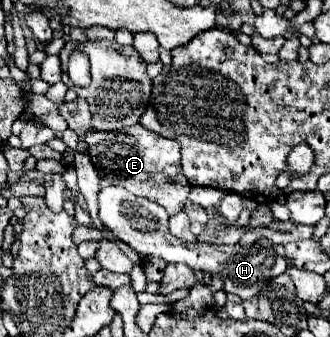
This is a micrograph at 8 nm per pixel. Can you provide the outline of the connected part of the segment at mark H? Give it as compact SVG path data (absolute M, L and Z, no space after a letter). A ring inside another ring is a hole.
M104 186L98 194L98 206L100 206L98 216L102 224L122 242L132 246L140 256L158 256L166 262L184 262L196 272L218 274L224 280L224 292L232 292L242 300L250 300L262 290L266 282L288 270L288 262L282 256L278 256L274 248L264 248L260 244L252 244L252 246L240 246L240 244L218 246L204 242L188 244L174 238L168 230L168 212L146 198L138 198L130 194L122 186Z

